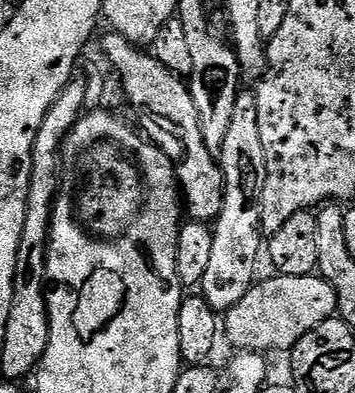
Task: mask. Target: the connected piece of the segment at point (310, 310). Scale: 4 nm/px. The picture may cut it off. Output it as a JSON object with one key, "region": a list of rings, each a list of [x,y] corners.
{"region":[[[278,275],[254,282],[239,305],[231,308],[223,319],[223,335],[238,352],[288,352],[311,329],[338,314],[337,294],[320,275]]]}

